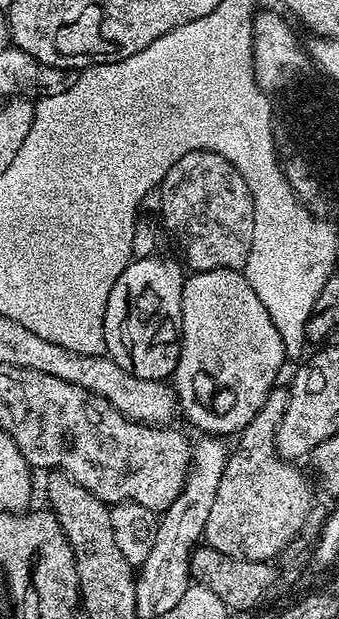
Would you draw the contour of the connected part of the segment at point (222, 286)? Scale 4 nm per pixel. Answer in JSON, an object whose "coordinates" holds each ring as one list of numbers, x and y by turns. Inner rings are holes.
{"coordinates":[[204,269,195,271,184,280,183,283,183,340,179,346,179,362,173,374,173,388,175,391,175,400,180,414,187,416,187,421,191,425,196,425,203,435,214,435,216,437,226,438,227,433,238,435,242,433,247,424,261,411,265,399,270,395,272,389,276,388,279,372,283,369,285,354,281,335,277,335,277,327,273,327,273,319,269,319,269,311,265,311,261,299,257,299,257,291,249,287,247,278,243,276,238,269]]}

